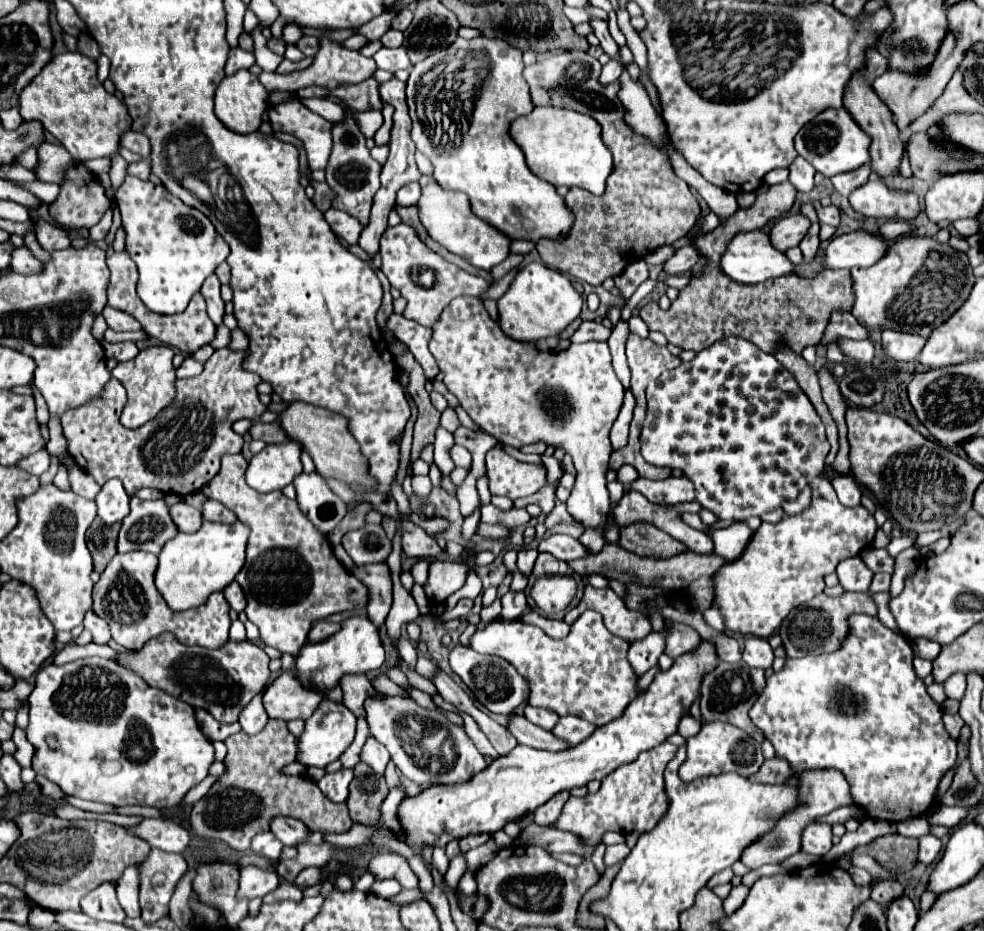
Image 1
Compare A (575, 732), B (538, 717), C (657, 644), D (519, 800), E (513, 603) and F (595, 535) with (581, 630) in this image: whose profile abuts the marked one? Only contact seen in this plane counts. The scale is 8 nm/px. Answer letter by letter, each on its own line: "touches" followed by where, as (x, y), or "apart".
A: touches (580, 717)
B: touches (545, 707)
C: touches (629, 663)
D: touches (621, 715)
E: touches (509, 621)
F: apart

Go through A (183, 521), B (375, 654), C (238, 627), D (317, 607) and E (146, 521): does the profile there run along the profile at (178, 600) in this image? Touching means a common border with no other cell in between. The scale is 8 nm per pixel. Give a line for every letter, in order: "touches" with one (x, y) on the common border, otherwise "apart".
A: touches (192, 532)
B: apart
C: apart
D: touches (246, 545)
E: touches (166, 542)

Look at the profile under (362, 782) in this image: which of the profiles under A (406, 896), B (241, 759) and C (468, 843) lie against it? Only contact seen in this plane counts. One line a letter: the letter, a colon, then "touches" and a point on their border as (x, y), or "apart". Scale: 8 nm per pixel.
A: apart
B: touches (348, 812)
C: apart

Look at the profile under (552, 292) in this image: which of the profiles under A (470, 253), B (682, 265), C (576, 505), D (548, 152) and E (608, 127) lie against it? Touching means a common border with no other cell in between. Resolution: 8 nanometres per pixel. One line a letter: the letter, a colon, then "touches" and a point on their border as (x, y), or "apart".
A: apart
B: apart
C: touches (511, 337)
D: apart
E: touches (556, 270)

